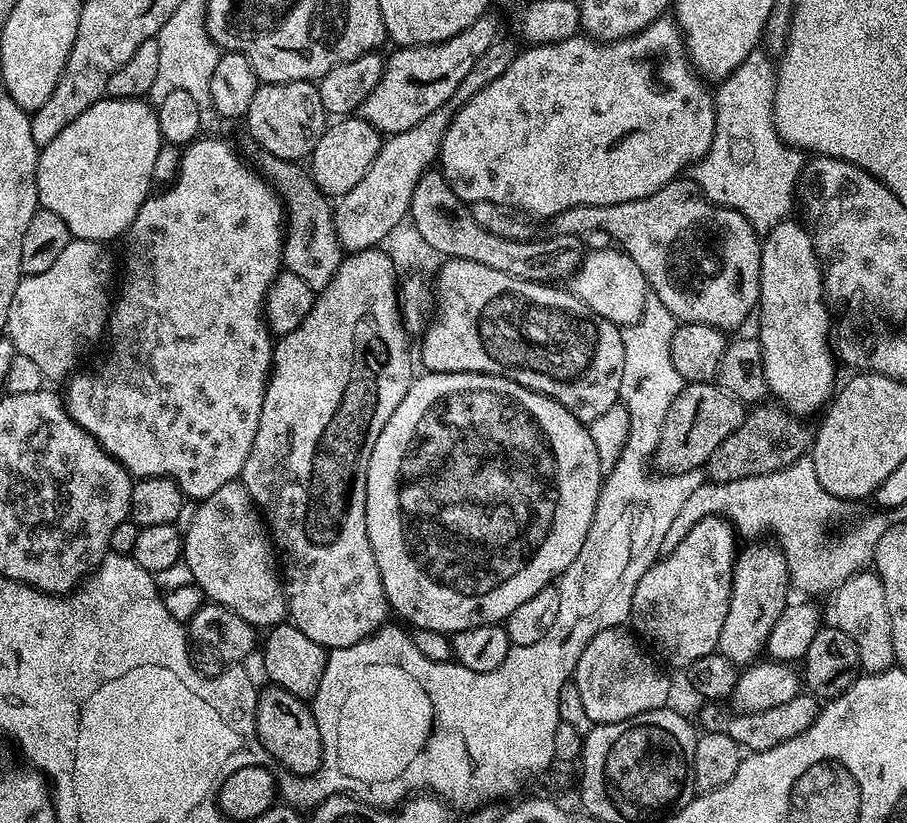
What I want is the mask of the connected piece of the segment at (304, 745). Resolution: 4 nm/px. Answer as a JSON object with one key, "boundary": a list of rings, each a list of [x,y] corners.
{"boundary":[[[275,686],[259,693],[256,702],[256,739],[268,751],[269,757],[281,764],[281,769],[293,772],[296,776],[313,776],[320,769],[322,762],[322,738],[318,734],[316,719],[312,716],[312,709],[305,701],[294,694]]]}

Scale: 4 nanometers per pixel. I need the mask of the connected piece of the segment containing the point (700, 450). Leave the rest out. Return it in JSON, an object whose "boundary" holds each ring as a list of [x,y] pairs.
{"boundary":[[[685,383],[684,389],[678,394],[678,398],[674,398],[666,414],[666,422],[662,426],[656,447],[655,467],[657,464],[661,473],[674,476],[703,469],[710,454],[714,454],[714,450],[718,450],[718,446],[722,446],[722,442],[726,442],[726,438],[734,434],[745,415],[745,405],[725,388],[721,388],[719,383]]]}

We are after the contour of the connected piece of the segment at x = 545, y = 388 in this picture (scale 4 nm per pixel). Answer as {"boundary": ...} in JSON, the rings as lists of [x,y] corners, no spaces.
{"boundary":[[[451,258],[443,261],[440,273],[436,276],[436,288],[434,284],[434,315],[429,319],[423,333],[424,341],[418,348],[418,360],[424,363],[424,372],[485,372],[502,378],[510,378],[522,386],[526,386],[535,392],[541,392],[543,396],[549,396],[558,401],[574,418],[578,418],[583,424],[591,425],[601,414],[606,414],[610,406],[617,404],[620,398],[620,387],[622,386],[622,366],[624,365],[624,343],[622,342],[622,331],[617,325],[602,319],[579,300],[576,293],[564,288],[552,288],[551,283],[537,282],[534,280],[523,280],[514,278],[510,274],[502,274],[502,270],[494,270],[490,266],[482,266],[482,262],[470,262],[469,260],[454,260]]]}

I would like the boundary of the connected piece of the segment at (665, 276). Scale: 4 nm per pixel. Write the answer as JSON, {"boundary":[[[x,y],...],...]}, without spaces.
{"boundary":[[[677,178],[671,180],[666,186],[662,186],[654,194],[650,194],[646,198],[638,198],[630,202],[618,202],[610,206],[590,206],[589,204],[579,204],[565,212],[559,212],[551,221],[552,236],[574,236],[583,238],[586,234],[590,234],[590,230],[606,230],[606,234],[610,234],[610,238],[624,251],[624,253],[633,260],[638,266],[638,270],[642,270],[642,274],[646,278],[651,295],[655,299],[662,302],[662,306],[666,306],[666,310],[670,310],[670,314],[680,324],[705,324],[706,326],[714,326],[721,330],[729,330],[728,328],[736,328],[739,324],[744,324],[748,320],[748,315],[757,311],[760,302],[760,245],[761,237],[758,235],[756,227],[744,217],[736,208],[724,208],[721,204],[714,204],[703,196],[700,189],[696,187],[691,179]]]}

